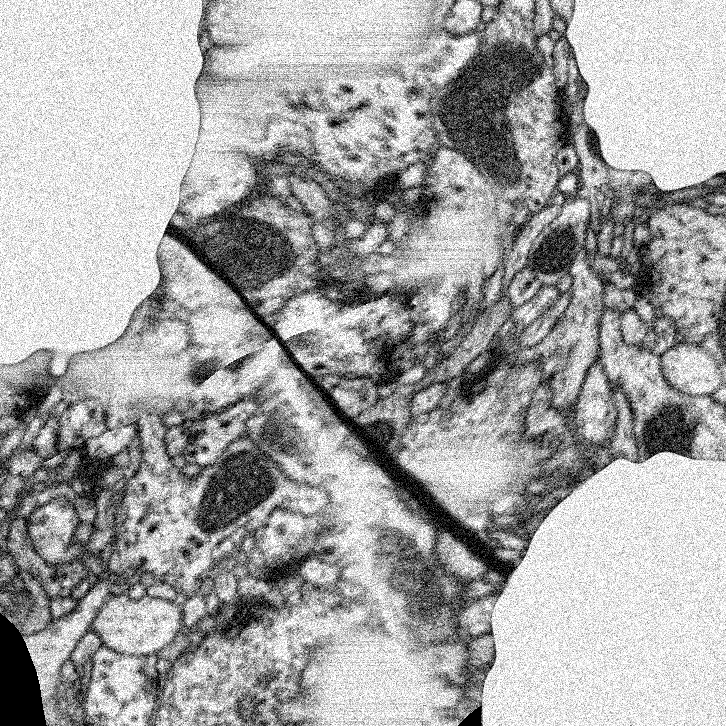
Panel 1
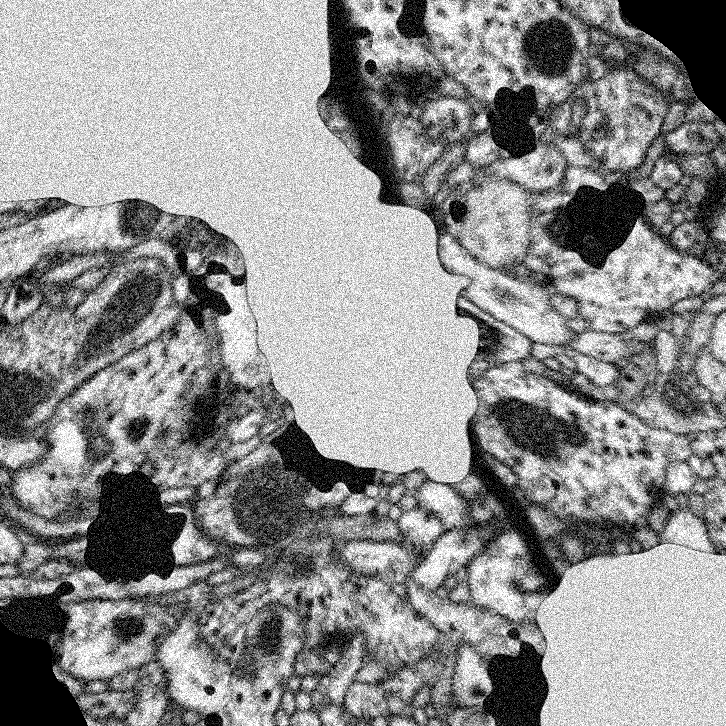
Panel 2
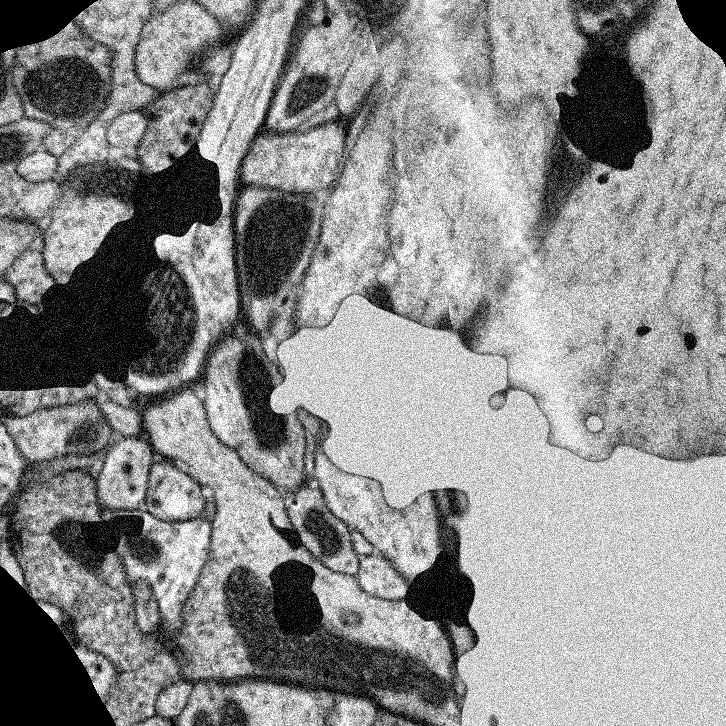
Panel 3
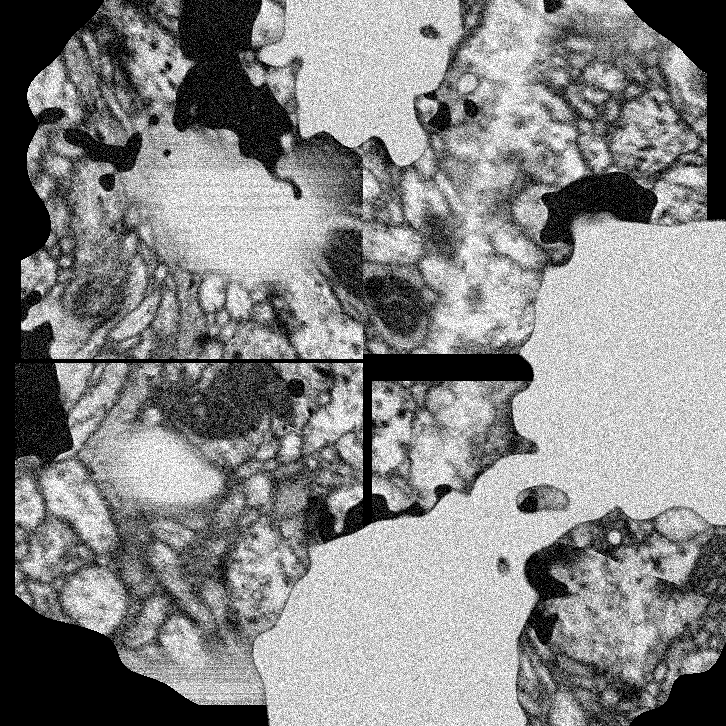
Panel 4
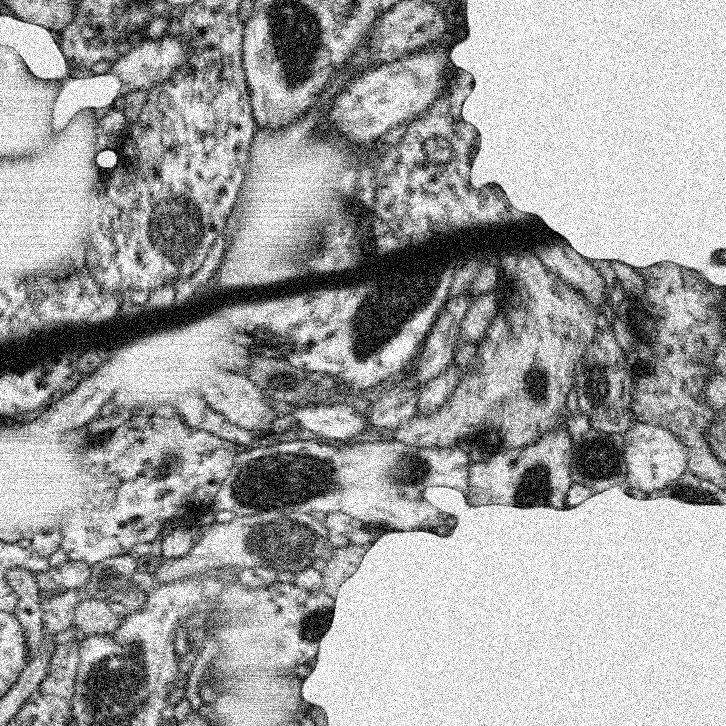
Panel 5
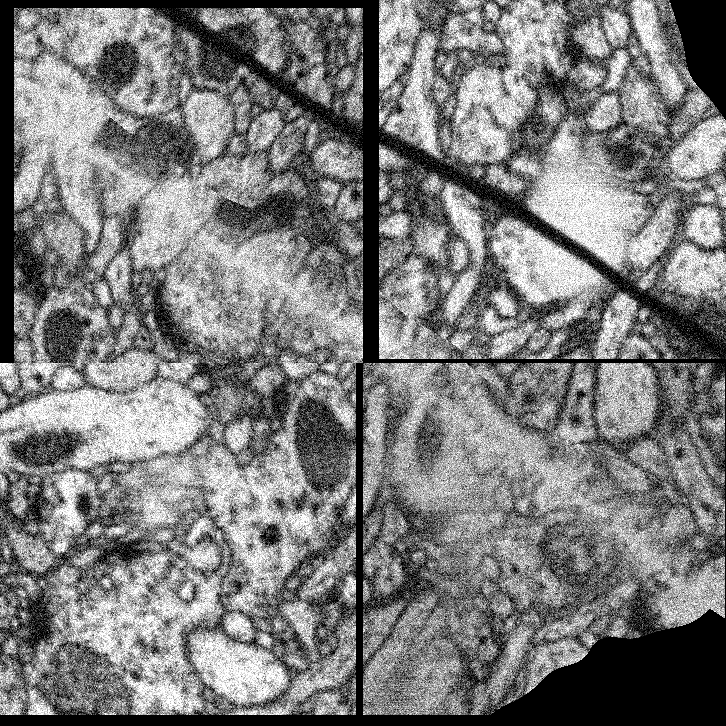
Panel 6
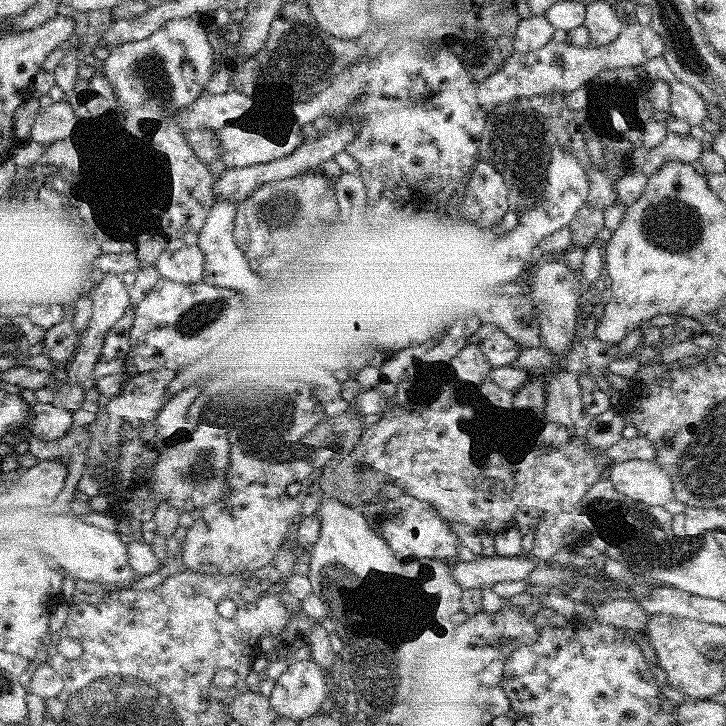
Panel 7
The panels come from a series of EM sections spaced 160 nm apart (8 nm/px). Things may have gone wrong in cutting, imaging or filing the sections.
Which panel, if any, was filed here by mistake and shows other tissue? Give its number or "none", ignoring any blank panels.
3

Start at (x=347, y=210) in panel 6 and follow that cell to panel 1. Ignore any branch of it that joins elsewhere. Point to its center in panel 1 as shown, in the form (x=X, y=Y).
(x=523, y=287)

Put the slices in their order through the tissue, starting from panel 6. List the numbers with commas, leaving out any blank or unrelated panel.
6, 7, 1, 4, 2, 5

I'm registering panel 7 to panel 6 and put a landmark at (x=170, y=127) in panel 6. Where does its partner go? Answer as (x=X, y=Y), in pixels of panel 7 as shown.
(x=657, y=521)

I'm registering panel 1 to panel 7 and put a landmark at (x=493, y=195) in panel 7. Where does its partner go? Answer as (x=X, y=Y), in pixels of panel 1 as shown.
(x=474, y=179)

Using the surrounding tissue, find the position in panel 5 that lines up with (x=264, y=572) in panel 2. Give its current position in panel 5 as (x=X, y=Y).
(x=243, y=180)

